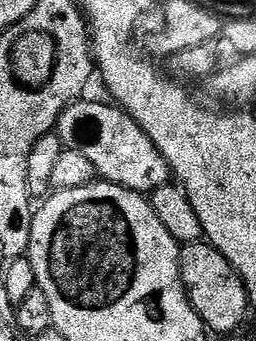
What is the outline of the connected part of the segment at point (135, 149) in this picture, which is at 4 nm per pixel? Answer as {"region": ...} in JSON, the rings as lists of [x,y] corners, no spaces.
{"region":[[[109,101],[106,103],[85,102],[72,103],[59,117],[55,133],[61,139],[62,148],[75,153],[83,153],[83,157],[87,157],[87,161],[91,161],[91,165],[95,165],[98,176],[104,182],[114,183],[123,189],[151,193],[171,181],[171,172],[163,153],[159,153],[159,149],[155,149],[155,141],[151,141],[151,137],[147,137],[147,133],[143,133],[141,126],[126,111]]]}

